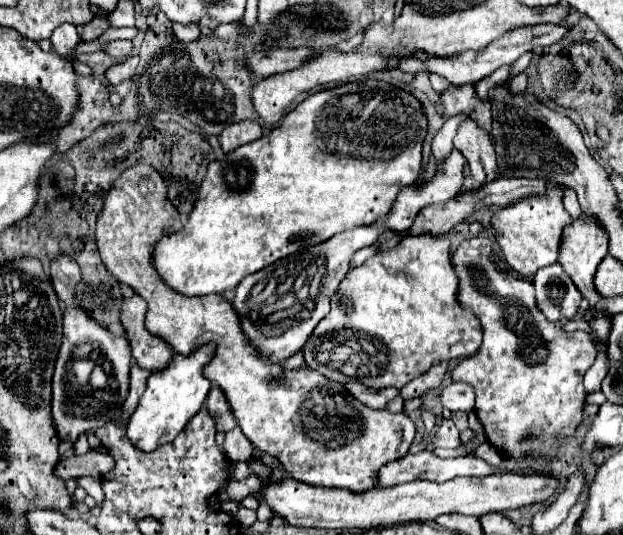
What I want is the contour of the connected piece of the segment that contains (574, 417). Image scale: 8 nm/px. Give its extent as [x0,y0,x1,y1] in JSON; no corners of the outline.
[451,236,598,458]

